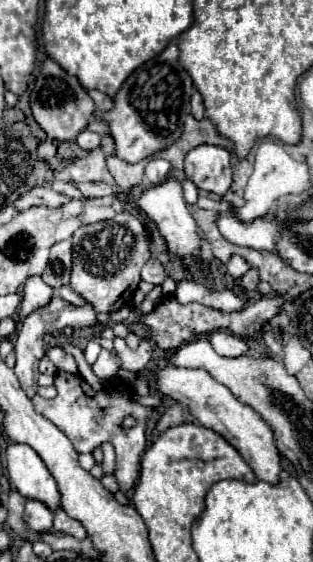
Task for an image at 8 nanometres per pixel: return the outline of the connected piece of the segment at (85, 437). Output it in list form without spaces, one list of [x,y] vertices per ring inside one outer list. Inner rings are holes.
[[[58,371],[54,385],[58,389],[58,395],[54,399],[42,399],[40,395],[36,395],[32,399],[34,409],[42,417],[52,421],[72,441],[78,453],[92,453],[104,441],[110,441],[116,449],[116,481],[122,493],[130,491],[138,479],[140,459],[146,449],[146,415],[150,413],[150,409],[134,403],[130,391],[116,391],[114,385],[106,387],[104,393],[96,393],[80,375]],[[128,415],[136,419],[136,425],[130,429],[122,427],[122,421]]]

